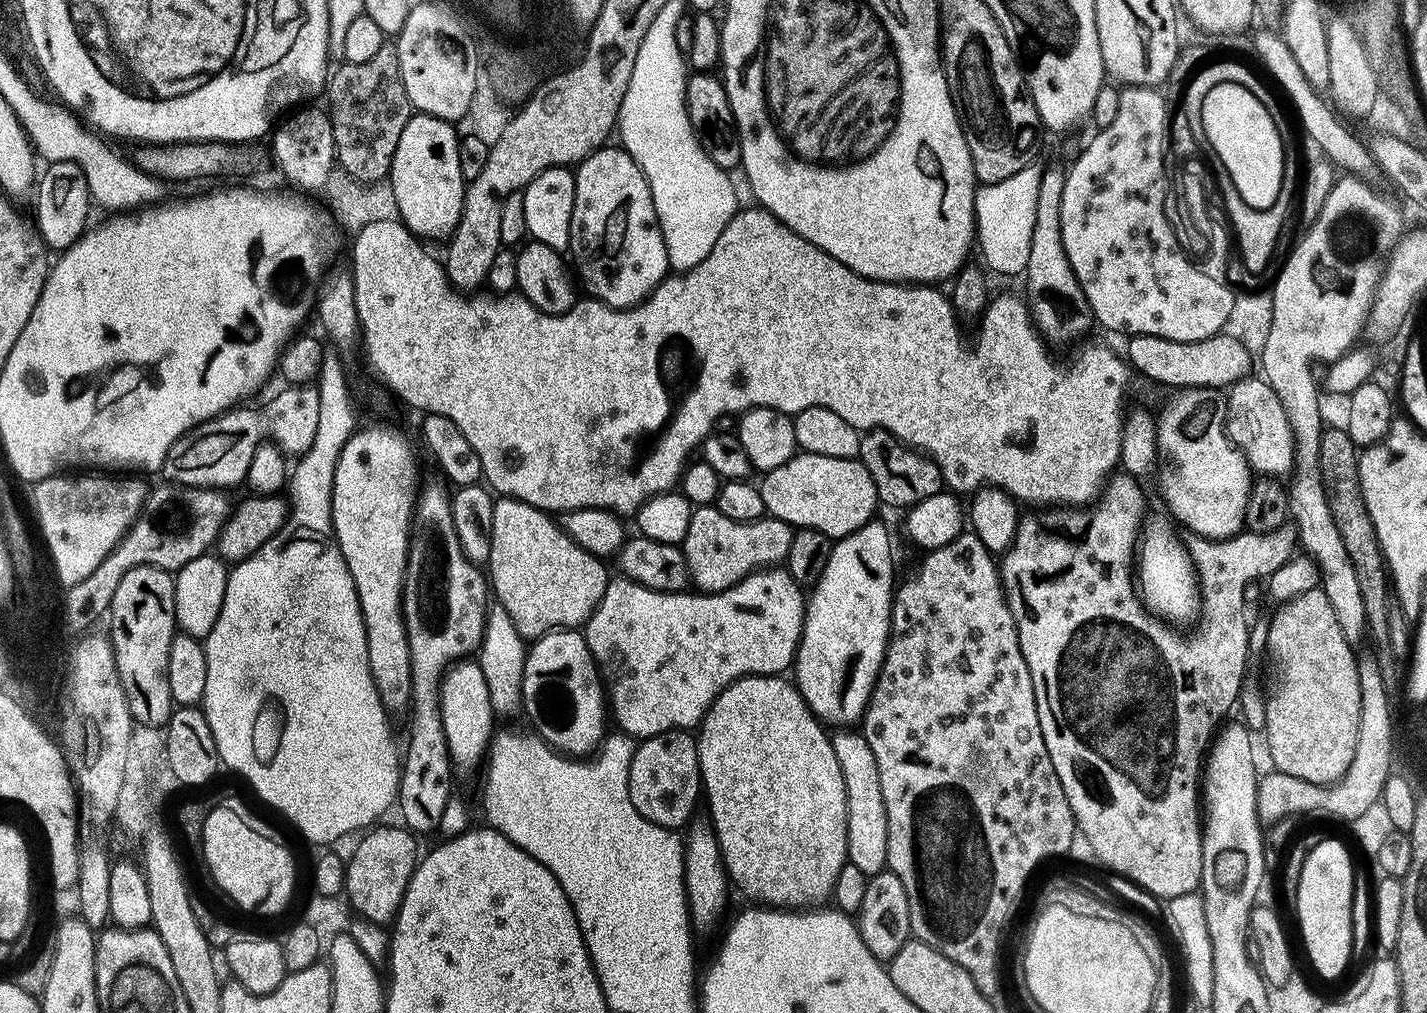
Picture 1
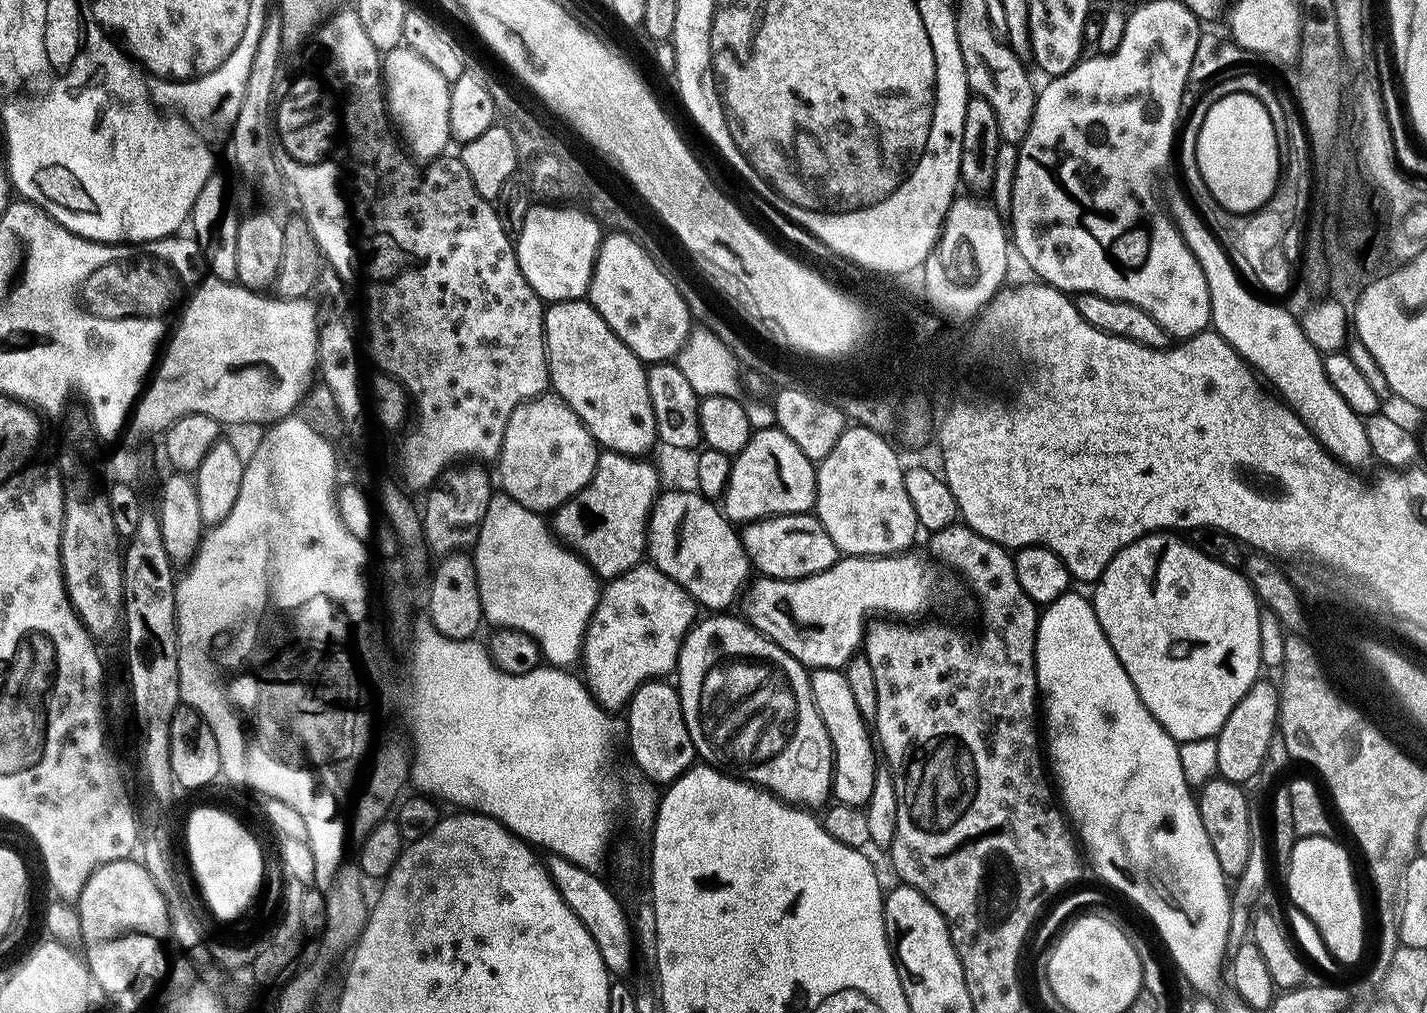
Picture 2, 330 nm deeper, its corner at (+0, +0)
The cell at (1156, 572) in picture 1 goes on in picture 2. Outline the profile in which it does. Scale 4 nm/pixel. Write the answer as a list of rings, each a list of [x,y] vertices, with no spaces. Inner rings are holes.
[[[1161,530],[1148,533],[1134,543],[1125,545],[1123,550],[1116,553],[1116,558],[1107,564],[1106,570],[1103,571],[1100,579],[1095,583],[1094,588],[1096,590],[1094,594],[1092,593],[1092,601],[1099,624],[1106,634],[1115,656],[1122,662],[1127,676],[1134,682],[1140,701],[1151,713],[1153,720],[1159,722],[1172,736],[1173,740],[1183,742],[1217,737],[1234,706],[1259,679],[1262,672],[1259,632],[1259,618],[1262,608],[1249,579],[1239,569],[1236,571],[1209,558],[1208,555],[1177,536],[1179,536],[1177,533]]]

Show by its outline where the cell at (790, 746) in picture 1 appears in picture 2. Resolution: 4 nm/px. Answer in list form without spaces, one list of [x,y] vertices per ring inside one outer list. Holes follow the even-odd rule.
[[[708,614],[705,615],[708,616],[705,620],[700,620],[697,624],[695,621],[689,627],[688,633],[684,635],[684,641],[680,644],[680,653],[676,659],[674,683],[680,694],[680,709],[684,715],[686,730],[690,730],[690,742],[694,746],[697,757],[703,763],[712,765],[713,768],[727,769],[729,773],[735,774],[741,780],[748,781],[749,784],[757,784],[760,788],[767,788],[769,792],[773,792],[782,800],[787,800],[789,804],[803,806],[809,810],[816,810],[816,807],[819,809],[821,806],[827,805],[830,800],[834,757],[830,736],[812,697],[812,681],[809,669],[796,661],[786,650],[780,649],[770,637],[756,631],[746,619],[728,615],[732,614]]]

